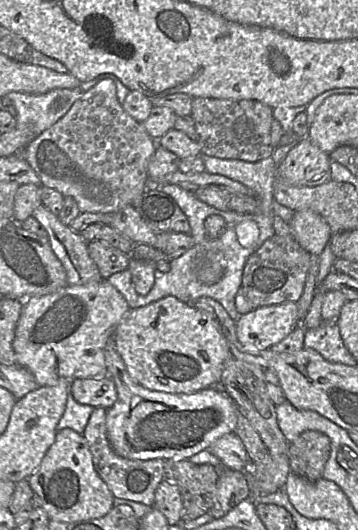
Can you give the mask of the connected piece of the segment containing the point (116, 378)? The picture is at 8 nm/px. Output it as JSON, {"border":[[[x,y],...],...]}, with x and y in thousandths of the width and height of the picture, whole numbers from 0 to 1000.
{"border":[[[313,640],[296,655],[296,689],[327,734],[327,755],[296,785],[299,823],[327,858],[360,868],[528,866],[559,851],[584,849],[623,821],[656,813],[668,774],[654,757],[612,734],[573,732],[525,743],[416,736],[366,713]]]}

